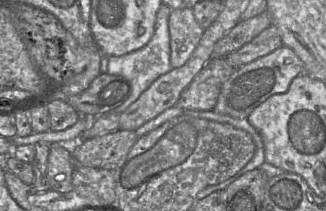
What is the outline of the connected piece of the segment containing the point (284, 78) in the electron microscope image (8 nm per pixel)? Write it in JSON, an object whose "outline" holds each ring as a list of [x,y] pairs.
{"outline":[[[281,46],[235,70],[223,83],[213,111],[234,118],[248,118],[250,113],[267,98],[287,92],[292,80],[304,72],[304,64],[295,52],[287,46]]]}

